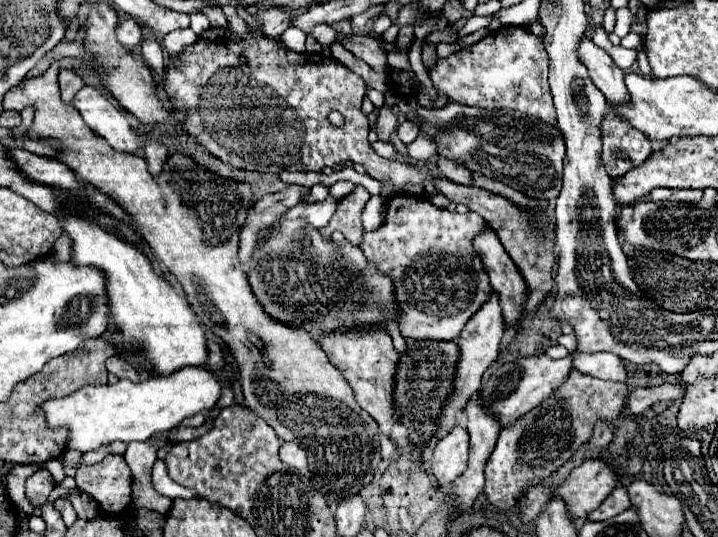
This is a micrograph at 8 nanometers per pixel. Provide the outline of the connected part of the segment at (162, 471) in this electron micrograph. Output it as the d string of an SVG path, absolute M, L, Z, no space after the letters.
M156 460L154 464L154 470L152 470L152 486L158 494L162 496L168 496L168 498L190 498L190 496L196 496L192 490L188 488L182 488L180 484L172 482L168 472L166 472L166 464L164 460Z

